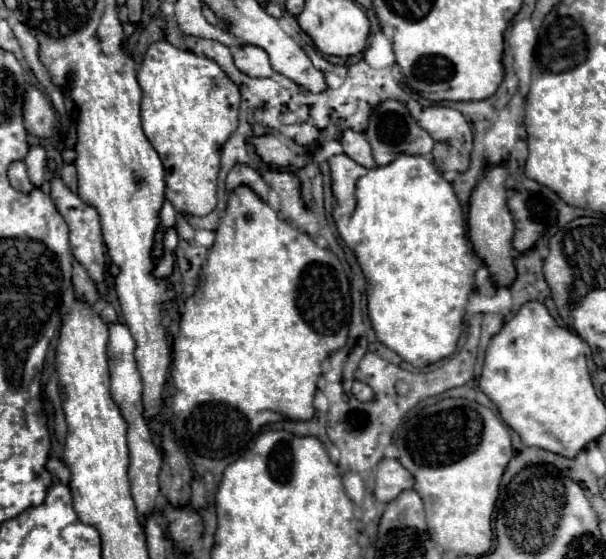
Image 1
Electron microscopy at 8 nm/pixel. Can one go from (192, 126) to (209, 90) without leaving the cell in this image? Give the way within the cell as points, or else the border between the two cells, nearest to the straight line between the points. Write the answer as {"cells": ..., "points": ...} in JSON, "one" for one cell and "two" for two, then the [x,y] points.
{"cells":"one","points":[[202,95]]}

